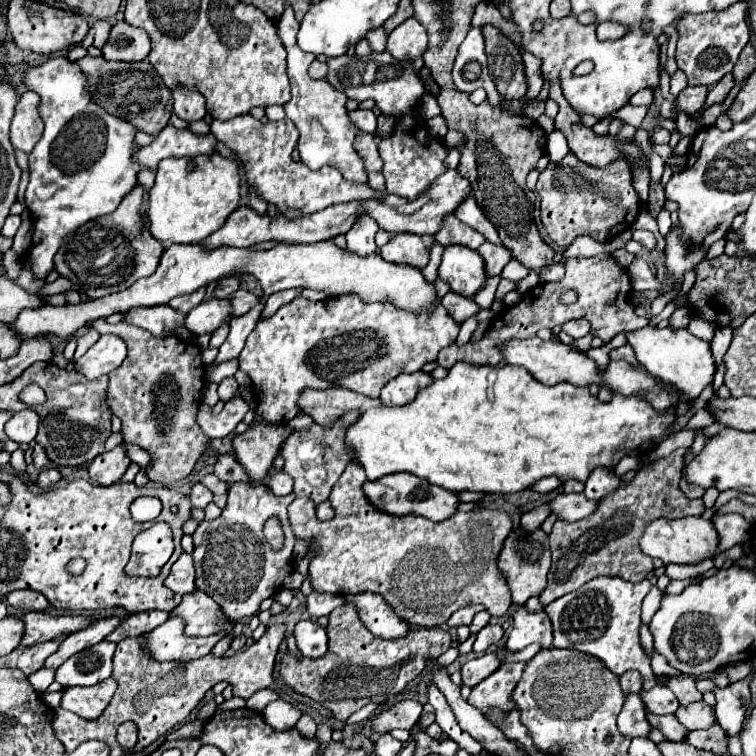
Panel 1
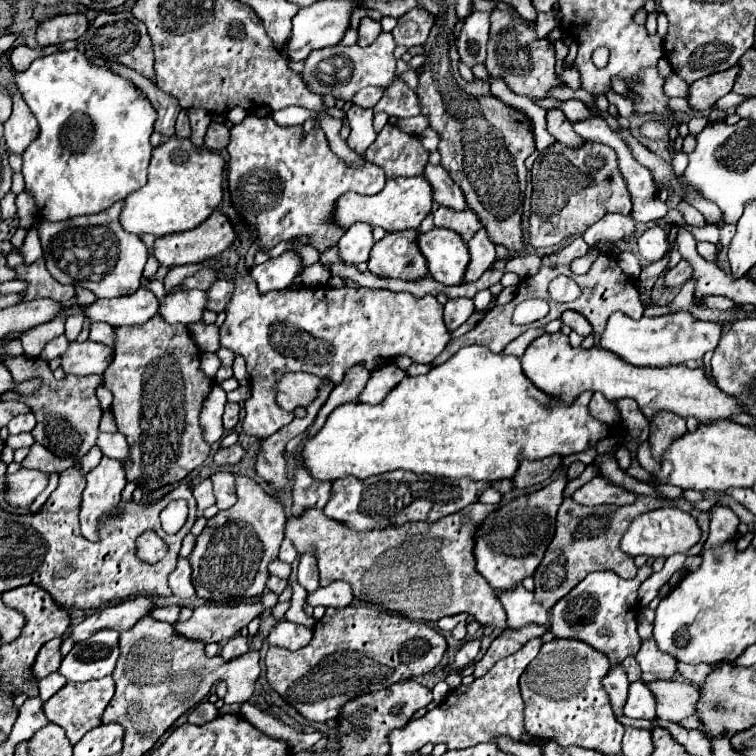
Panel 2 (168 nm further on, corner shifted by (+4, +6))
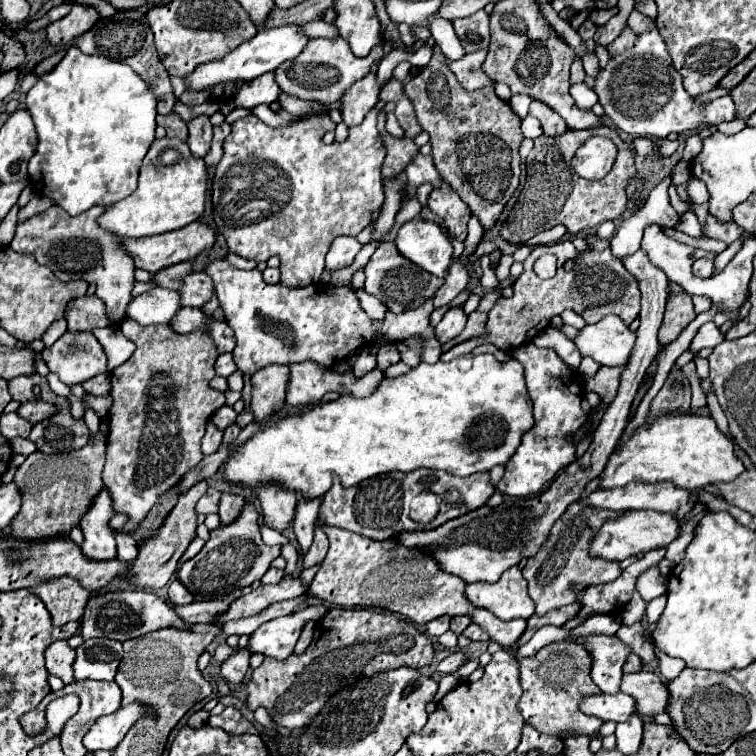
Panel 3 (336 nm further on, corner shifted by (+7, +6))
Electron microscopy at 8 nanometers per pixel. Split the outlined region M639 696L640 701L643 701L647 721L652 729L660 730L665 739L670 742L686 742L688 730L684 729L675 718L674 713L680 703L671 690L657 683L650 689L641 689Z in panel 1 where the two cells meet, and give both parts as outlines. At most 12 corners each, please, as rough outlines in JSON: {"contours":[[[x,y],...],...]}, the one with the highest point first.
{"contours":[[[658,683],[641,689],[648,714],[674,714],[680,705],[675,694]],[[646,713],[652,729],[670,742],[686,742],[688,730],[674,714]]]}

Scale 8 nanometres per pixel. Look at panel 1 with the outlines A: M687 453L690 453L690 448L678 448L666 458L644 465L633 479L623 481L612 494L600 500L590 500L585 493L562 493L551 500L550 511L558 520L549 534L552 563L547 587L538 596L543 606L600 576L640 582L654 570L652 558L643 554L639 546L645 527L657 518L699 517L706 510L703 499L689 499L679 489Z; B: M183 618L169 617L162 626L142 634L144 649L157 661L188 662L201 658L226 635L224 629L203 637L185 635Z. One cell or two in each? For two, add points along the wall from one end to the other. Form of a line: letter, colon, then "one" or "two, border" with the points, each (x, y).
A: two, border (600, 500), (597, 508), (584, 517), (574, 521), (558, 519)
B: one

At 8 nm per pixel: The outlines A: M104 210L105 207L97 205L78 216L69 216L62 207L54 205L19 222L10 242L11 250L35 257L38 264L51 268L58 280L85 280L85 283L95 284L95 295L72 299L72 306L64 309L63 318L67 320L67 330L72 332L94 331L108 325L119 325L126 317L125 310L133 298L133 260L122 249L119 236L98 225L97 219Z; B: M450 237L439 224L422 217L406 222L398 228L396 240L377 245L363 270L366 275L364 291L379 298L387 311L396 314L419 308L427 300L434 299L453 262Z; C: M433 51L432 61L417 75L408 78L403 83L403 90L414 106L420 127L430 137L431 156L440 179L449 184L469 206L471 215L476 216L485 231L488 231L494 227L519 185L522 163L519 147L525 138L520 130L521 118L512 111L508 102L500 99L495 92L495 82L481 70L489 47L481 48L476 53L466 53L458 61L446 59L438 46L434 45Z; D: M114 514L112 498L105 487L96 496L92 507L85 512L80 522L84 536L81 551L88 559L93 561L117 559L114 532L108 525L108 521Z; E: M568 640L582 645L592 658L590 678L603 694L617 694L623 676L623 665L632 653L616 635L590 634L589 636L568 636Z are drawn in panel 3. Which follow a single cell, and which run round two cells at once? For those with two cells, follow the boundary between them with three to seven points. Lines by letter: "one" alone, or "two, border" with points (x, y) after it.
A: two, border (95, 294), (103, 303), (106, 316), (111, 324)
B: two, border (393, 241), (396, 249), (405, 257), (426, 271), (442, 278)
C: two, border (446, 59), (444, 61), (447, 67), (465, 89), (473, 90), (484, 85), (494, 85)
D: one
E: one

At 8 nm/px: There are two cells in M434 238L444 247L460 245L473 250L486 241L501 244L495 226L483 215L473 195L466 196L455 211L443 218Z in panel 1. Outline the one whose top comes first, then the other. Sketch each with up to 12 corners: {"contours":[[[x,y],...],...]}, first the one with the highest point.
{"contours":[[[473,195],[452,214],[475,228],[486,241],[501,244],[495,226],[483,215]],[[452,213],[443,218],[434,238],[444,247],[473,250],[486,242],[483,234]]]}

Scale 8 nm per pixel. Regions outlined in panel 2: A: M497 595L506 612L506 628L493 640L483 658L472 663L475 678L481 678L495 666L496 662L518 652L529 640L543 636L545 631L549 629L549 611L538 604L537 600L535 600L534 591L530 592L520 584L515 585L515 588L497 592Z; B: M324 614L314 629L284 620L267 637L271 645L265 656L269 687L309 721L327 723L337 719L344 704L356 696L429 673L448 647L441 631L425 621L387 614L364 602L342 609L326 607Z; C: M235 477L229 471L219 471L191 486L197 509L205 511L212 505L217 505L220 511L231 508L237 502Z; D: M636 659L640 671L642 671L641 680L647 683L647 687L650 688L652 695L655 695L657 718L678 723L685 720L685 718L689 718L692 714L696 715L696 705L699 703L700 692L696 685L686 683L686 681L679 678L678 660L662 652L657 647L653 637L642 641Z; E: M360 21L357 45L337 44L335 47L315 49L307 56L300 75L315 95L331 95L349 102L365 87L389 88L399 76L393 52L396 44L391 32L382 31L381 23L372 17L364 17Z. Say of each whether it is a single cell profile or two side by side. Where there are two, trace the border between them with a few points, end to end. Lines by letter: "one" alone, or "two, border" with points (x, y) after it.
A: two, border (548, 626), (546, 624), (529, 623), (517, 628), (506, 627)
B: two, border (314, 629), (311, 639), (298, 649), (291, 650), (286, 647), (271, 645)
C: two, border (209, 477), (213, 491), (216, 504)
D: two, border (678, 678), (657, 679), (647, 683)
E: two, border (381, 30), (378, 36), (368, 45), (357, 45)

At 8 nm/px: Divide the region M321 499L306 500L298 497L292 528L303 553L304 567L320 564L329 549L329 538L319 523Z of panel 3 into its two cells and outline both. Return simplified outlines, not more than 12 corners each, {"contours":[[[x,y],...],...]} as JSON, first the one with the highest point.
{"contours":[[[298,497],[292,528],[303,553],[312,546],[321,499]],[[315,525],[314,541],[303,557],[304,567],[320,564],[329,549],[329,538]]]}

